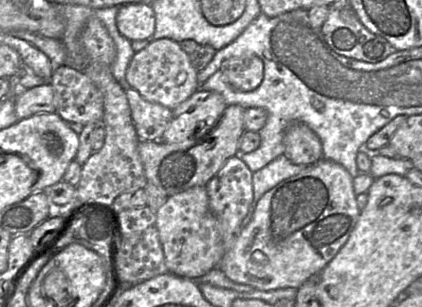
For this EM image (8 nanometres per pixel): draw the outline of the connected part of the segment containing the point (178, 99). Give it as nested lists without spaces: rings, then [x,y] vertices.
[[[161,38],[150,40],[145,48],[133,54],[125,77],[129,87],[144,99],[173,110],[200,88],[197,81],[198,73],[191,64],[189,55],[182,50],[178,42]]]

